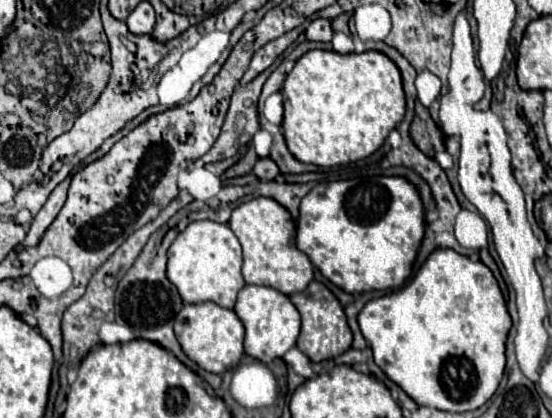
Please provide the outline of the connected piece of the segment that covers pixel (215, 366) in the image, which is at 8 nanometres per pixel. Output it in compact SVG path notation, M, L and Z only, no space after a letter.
M214 302L202 304L184 304L174 322L174 334L184 350L184 354L196 362L200 368L222 374L238 366L244 354L244 324L234 310L222 308Z

